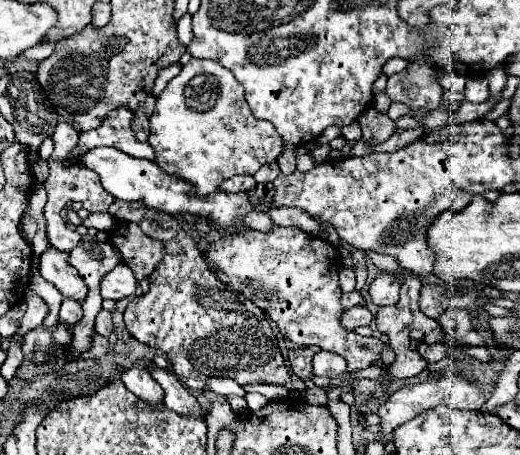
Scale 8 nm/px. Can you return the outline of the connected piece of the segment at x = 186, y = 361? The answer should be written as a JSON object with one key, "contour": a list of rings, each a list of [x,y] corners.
{"contour":[[[116,199],[112,203],[108,213],[112,217],[116,217],[118,221],[138,223],[148,237],[160,239],[164,243],[166,255],[150,275],[150,289],[144,295],[134,297],[128,303],[128,307],[124,311],[124,323],[126,323],[128,333],[136,341],[150,345],[154,349],[166,351],[166,359],[170,361],[172,373],[180,379],[180,383],[186,389],[192,389],[192,391],[206,389],[206,381],[212,373],[232,377],[240,385],[248,385],[248,383],[288,385],[290,383],[290,373],[284,365],[284,359],[282,359],[280,349],[278,349],[276,335],[274,335],[264,311],[258,309],[246,297],[238,295],[236,291],[230,291],[228,285],[224,285],[222,281],[216,279],[216,275],[208,269],[208,265],[202,257],[204,253],[198,249],[196,241],[186,235],[186,231],[180,227],[180,223],[174,217],[170,217],[162,211],[148,209],[142,201],[134,201],[134,203],[128,201],[126,203],[126,201],[120,201],[120,199]]]}

